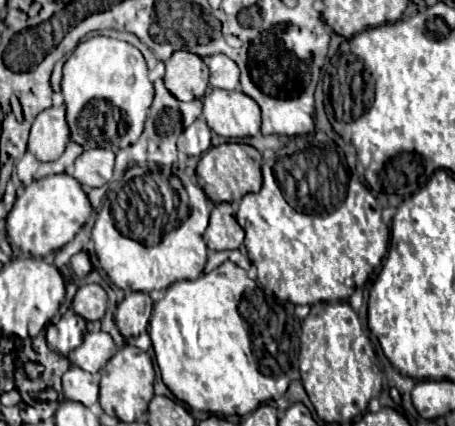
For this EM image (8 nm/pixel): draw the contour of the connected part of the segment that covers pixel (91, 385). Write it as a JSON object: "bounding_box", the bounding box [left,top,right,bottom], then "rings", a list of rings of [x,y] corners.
{"bounding_box":[62,365,100,407],"rings":[[[72,365],[64,375],[62,375],[62,393],[70,401],[78,401],[86,407],[94,405],[98,401],[98,379],[100,375],[86,373],[84,369],[78,369]]]}

